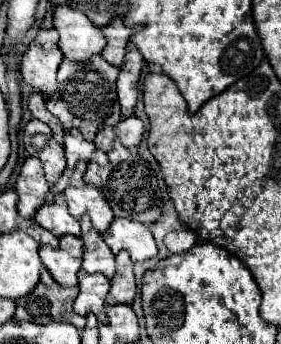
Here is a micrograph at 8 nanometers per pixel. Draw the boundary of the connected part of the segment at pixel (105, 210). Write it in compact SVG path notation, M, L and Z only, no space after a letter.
M86 184L82 188L66 188L64 196L68 200L68 210L74 218L80 220L82 214L88 214L94 228L100 234L108 230L110 222L114 220L114 214L98 188L90 186L90 184Z

